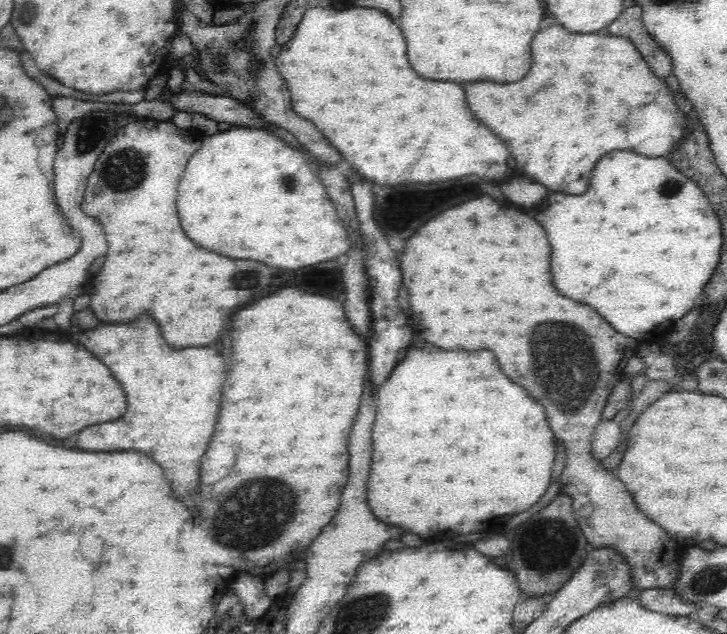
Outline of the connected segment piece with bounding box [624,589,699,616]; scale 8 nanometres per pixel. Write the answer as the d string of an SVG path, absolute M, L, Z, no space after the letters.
M646 589L642 591L632 590L624 598L633 598L644 610L652 613L670 614L670 616L689 616L694 608L699 608L692 603L680 602L674 591L670 589Z

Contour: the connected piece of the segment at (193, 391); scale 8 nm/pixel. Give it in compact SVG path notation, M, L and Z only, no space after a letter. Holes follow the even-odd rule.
M134 322L134 326L98 326L94 332L84 332L80 344L86 346L96 358L102 358L110 366L114 378L124 386L128 396L128 412L104 426L88 426L78 432L80 450L138 450L146 452L154 460L178 460L158 462L164 476L172 484L172 496L178 500L190 498L190 492L200 488L200 458L210 444L214 426L218 420L222 384L226 380L226 362L212 350L202 352L170 350L160 336L154 322ZM162 456L174 458L162 458ZM188 460L188 462L186 462Z

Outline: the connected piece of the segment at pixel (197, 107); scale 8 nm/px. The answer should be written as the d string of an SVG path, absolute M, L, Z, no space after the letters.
M184 90L174 96L167 96L164 91L159 99L170 101L177 110L201 113L214 122L228 122L234 128L253 128L266 133L272 128L262 114L232 96L210 96Z

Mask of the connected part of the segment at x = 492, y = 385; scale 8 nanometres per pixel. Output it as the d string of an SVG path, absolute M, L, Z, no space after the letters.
M422 344L420 348L410 346L408 356L394 368L390 378L386 380L386 386L382 386L378 404L380 406L378 406L374 434L372 434L372 440L374 440L374 458L372 460L374 462L372 462L370 480L368 480L368 502L370 502L370 510L374 514L378 514L378 518L382 518L384 522L402 526L404 530L420 534L420 536L438 534L438 538L444 538L448 534L470 534L470 532L482 528L480 522L506 514L504 506L508 506L510 500L512 500L512 510L516 514L530 510L536 502L540 502L540 498L544 496L544 492L550 485L556 454L554 445L556 438L546 420L546 410L534 396L530 396L530 392L526 392L522 386L512 382L500 370L500 364L498 364L494 352L490 352L490 350L470 352L470 350L462 350L462 348L460 350L438 350L438 348L426 346L426 344Z

